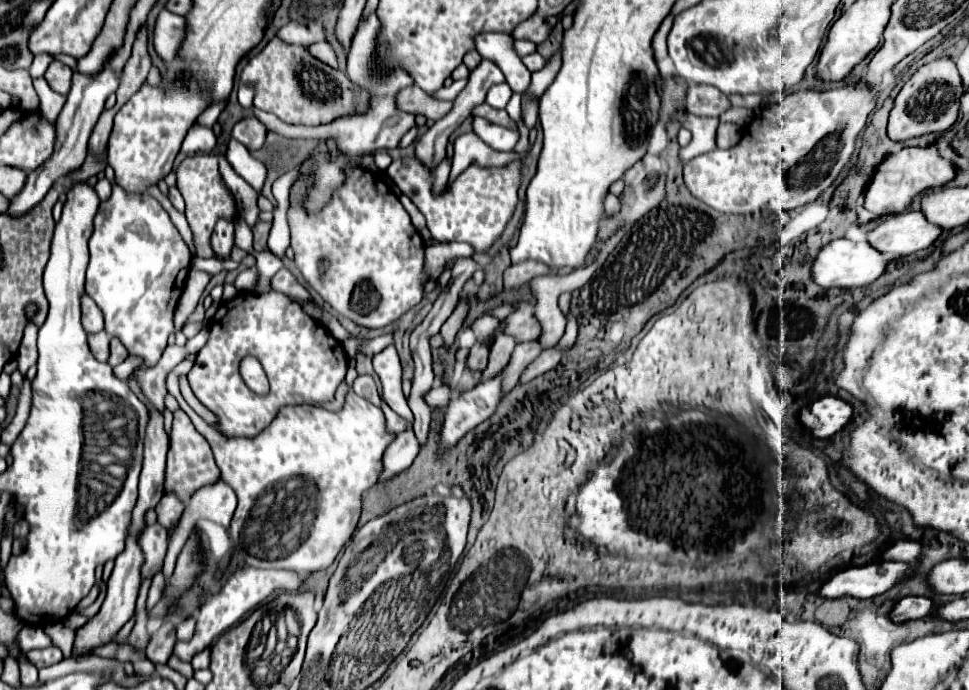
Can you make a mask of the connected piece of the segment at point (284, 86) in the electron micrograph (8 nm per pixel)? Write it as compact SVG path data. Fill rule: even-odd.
M277 36L269 40L269 44L259 54L249 58L247 66L241 72L241 82L255 88L255 108L273 112L287 124L329 124L359 106L359 92L355 92L351 80L343 72L333 70L331 66L317 60L307 50L307 46L287 44Z

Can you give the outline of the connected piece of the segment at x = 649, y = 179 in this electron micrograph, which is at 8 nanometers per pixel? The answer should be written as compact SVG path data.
M645 154L643 160L639 160L631 170L627 170L623 180L625 190L619 196L623 206L621 214L613 220L603 216L597 244L605 240L609 234L613 234L623 222L639 220L643 214L647 214L653 206L657 206L663 200L665 194L663 160L655 154Z

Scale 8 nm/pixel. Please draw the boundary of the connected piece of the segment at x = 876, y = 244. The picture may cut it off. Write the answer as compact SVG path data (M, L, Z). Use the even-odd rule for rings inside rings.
M903 212L887 216L869 232L869 244L883 254L909 256L929 248L943 234L941 226L933 226L921 212Z

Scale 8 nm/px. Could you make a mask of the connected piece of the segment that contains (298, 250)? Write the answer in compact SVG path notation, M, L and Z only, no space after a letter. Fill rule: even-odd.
M355 168L347 182L333 194L333 200L315 216L309 216L301 206L291 206L287 212L291 226L291 248L295 252L295 264L301 270L305 282L335 310L337 314L353 320L365 328L385 328L397 322L403 314L415 308L423 300L423 286L431 280L425 268L425 242L413 228L409 214L399 198L387 188L387 184L369 170ZM369 280L379 294L375 304L371 300L353 300L353 290L359 282Z

